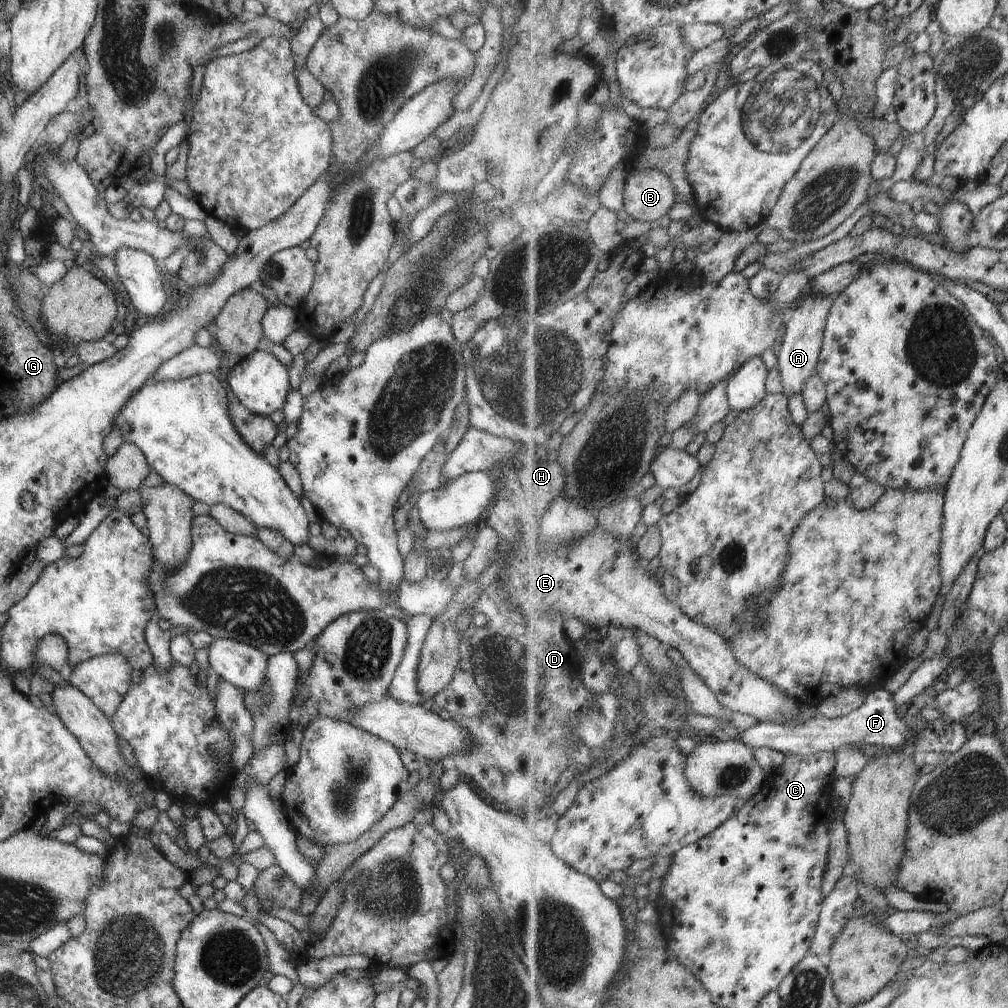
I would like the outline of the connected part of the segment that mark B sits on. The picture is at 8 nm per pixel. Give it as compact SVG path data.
M637 170L628 176L624 191L625 211L633 220L652 222L667 216L673 204L677 203L676 187L669 176L661 170Z

